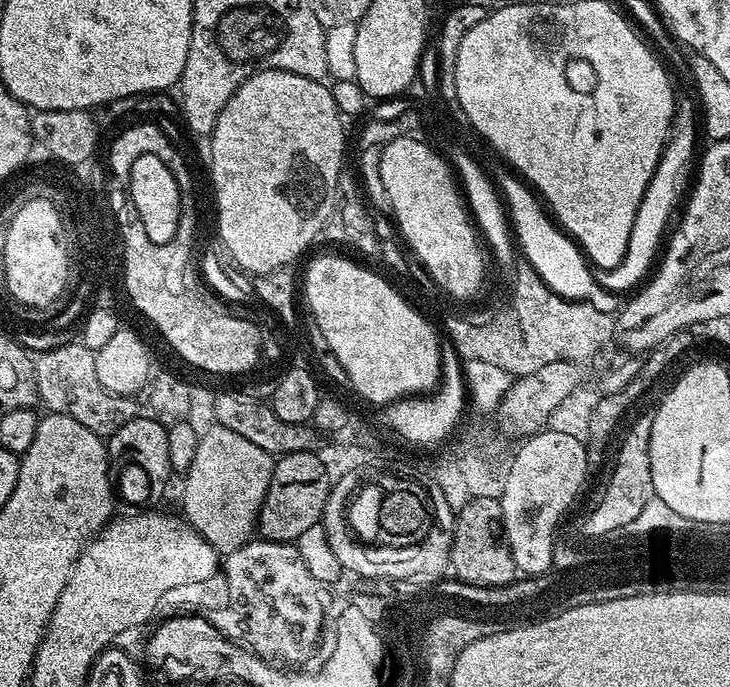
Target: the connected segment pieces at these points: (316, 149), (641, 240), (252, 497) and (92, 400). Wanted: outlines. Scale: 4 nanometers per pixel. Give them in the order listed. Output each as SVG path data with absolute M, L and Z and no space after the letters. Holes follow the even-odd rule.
M293 72L254 74L226 102L210 137L212 188L216 191L218 238L226 244L240 269L248 274L267 274L291 265L313 246L308 243L329 213L333 187L344 164L342 111L331 87Z
M684 99L677 103L676 113L672 115L672 130L668 134L668 141L664 144L658 166L654 170L654 174L642 194L642 202L634 214L634 226L630 229L630 242L626 246L626 254L622 258L622 262L618 262L618 266L613 268L605 268L599 273L598 279L601 287L610 292L624 294L629 291L628 293L631 293L653 271L658 260L658 253L662 248L662 241L693 183L694 165L698 160L698 148L696 152L698 108L693 101L692 104ZM668 223L670 223L669 228ZM664 231L666 231L665 236ZM660 239L662 239L661 244Z
M212 426L201 435L198 454L190 462L190 470L184 480L183 519L195 528L205 542L217 553L227 554L238 550L253 539L257 531L260 507L270 486L274 463L272 453L246 442L234 430Z
M69 342L48 351L41 351L34 360L36 394L39 403L41 405L45 404L45 409L48 412L66 414L70 418L82 422L82 426L86 426L86 430L90 430L102 438L107 438L113 436L118 430L118 426L126 426L126 422L130 422L136 417L138 414L138 408L136 408L137 401L131 396L110 394L110 390L106 390L106 386L102 386L102 382L98 382L98 378L94 374L95 361L95 351L81 342Z

